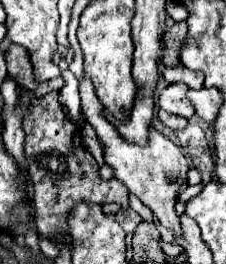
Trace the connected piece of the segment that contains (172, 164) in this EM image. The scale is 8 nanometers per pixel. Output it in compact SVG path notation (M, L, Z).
M87 75L79 79L79 95L81 95L81 113L85 121L97 131L99 143L103 147L105 163L115 169L115 179L125 183L127 189L135 193L157 215L163 227L171 227L179 235L181 227L179 227L179 217L175 213L175 203L179 199L177 195L187 189L187 171L189 171L189 163L181 153L181 149L155 129L149 129L149 143L145 147L127 143L123 137L119 137L115 125L111 125L105 119L103 105L101 101L97 101L97 95L93 93L93 83L89 81Z

